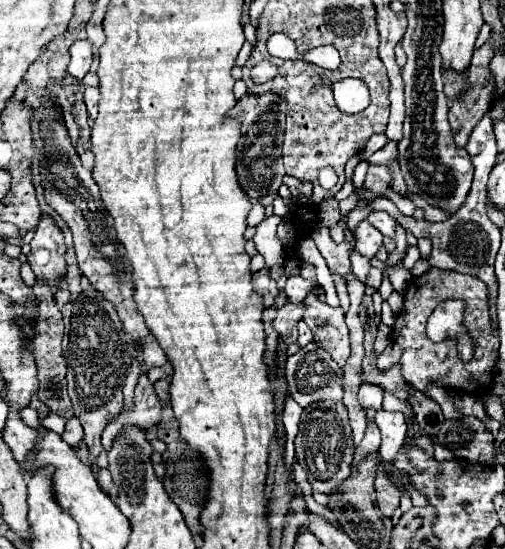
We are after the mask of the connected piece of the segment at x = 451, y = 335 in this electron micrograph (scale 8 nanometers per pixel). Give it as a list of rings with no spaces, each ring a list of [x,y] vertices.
[[[449,299],[437,305],[437,309],[431,313],[427,321],[427,337],[431,341],[457,341],[457,351],[461,353],[461,359],[467,363],[473,359],[475,341],[463,323],[463,309],[463,301],[457,299]]]

